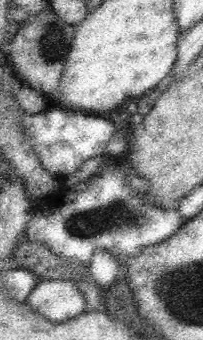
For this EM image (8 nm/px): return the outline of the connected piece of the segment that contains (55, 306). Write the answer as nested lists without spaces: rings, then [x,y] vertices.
[[[40,280],[26,299],[29,307],[49,321],[61,323],[85,309],[85,298],[73,280]]]

